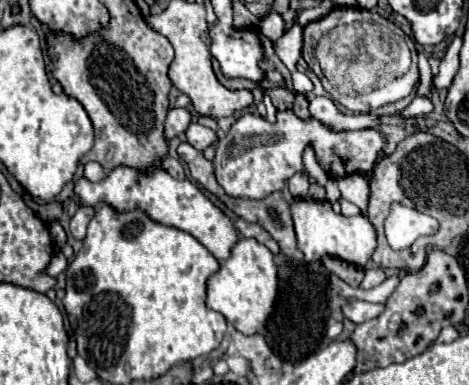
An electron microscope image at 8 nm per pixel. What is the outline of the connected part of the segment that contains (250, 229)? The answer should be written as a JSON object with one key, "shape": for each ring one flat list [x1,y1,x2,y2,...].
{"shape":[[238,219,234,225,238,227,241,236,256,239,258,243,266,245,274,255,278,255,278,243,268,235,268,231,266,231,262,225,258,225,258,223,248,223,248,221,244,221,244,219]]}

